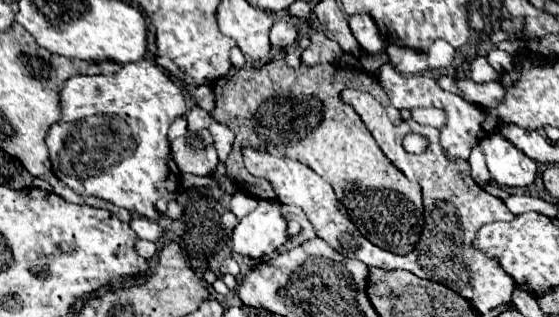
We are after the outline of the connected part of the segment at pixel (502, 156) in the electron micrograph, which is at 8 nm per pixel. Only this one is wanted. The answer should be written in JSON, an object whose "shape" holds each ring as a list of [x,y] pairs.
{"shape":[[[499,134],[483,138],[481,148],[485,152],[487,168],[495,184],[525,188],[535,182],[537,164]]]}

